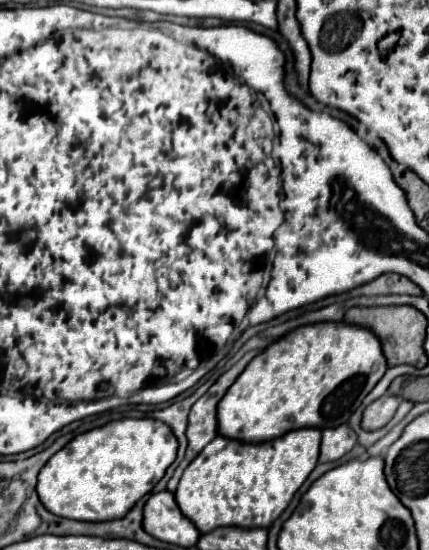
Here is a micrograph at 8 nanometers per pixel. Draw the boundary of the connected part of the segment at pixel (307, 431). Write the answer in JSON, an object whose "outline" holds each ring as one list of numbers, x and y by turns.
{"outline":[[300,428,266,442,240,442,218,434,184,470,176,502,200,534,218,526,268,528,288,506,294,492,304,484,318,462,318,428]]}

